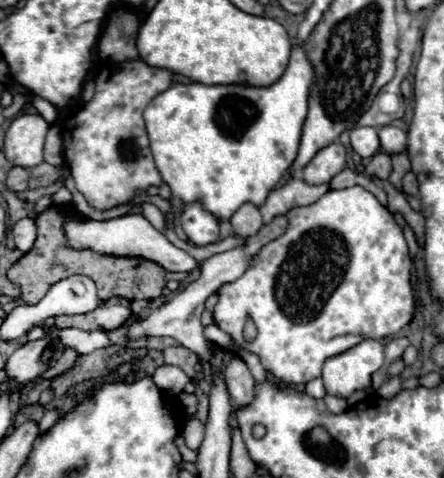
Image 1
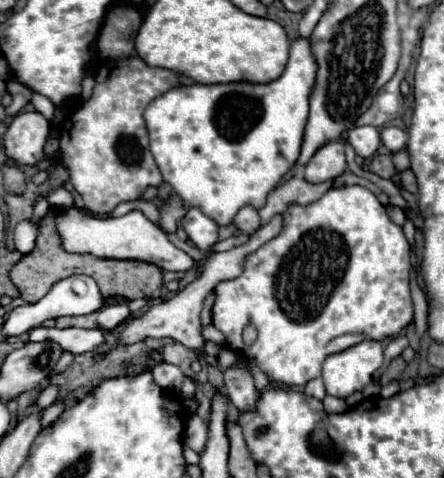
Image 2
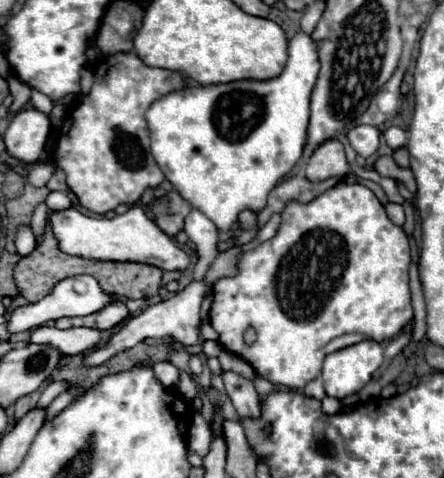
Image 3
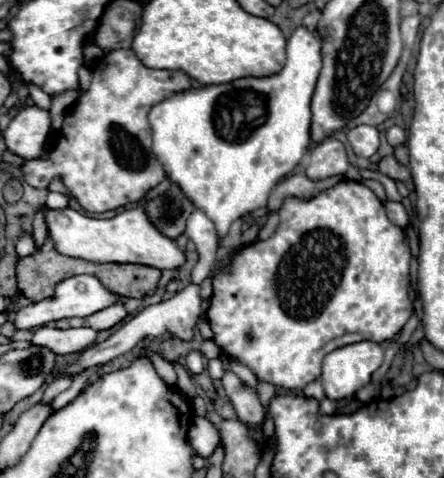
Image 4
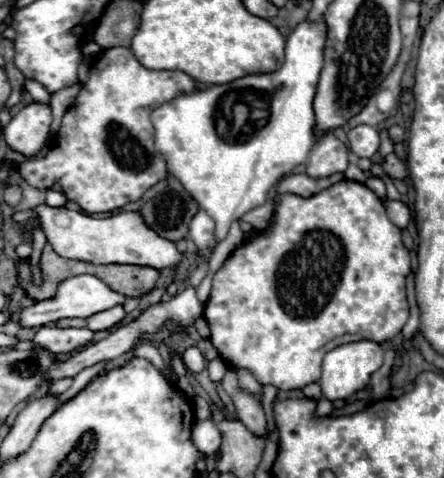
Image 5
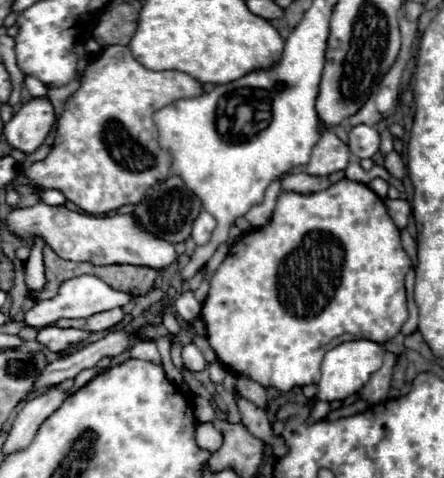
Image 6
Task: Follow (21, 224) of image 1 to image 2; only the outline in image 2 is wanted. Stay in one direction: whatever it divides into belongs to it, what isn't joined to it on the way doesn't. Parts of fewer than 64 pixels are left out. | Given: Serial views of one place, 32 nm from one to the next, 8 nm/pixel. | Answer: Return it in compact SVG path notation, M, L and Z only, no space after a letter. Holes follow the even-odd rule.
M20 222L14 228L14 242L16 242L16 250L20 254L28 254L34 250L36 246L36 230L32 226L32 222Z

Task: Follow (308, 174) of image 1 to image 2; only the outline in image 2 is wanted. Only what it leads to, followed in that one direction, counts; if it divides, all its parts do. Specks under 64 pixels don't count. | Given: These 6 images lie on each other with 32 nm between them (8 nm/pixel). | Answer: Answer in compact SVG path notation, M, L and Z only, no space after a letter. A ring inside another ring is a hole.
M332 140L316 150L316 154L310 158L310 162L304 168L304 178L308 182L324 182L330 178L338 178L348 170L344 146L338 140Z

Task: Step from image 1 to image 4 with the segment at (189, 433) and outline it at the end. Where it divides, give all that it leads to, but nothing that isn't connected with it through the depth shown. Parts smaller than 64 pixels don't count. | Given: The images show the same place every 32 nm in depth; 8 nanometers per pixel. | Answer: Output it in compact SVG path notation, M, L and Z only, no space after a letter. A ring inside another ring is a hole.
M194 418L194 424L190 428L190 444L192 448L202 456L202 458L208 458L216 448L218 448L218 442L220 442L220 432L216 430L216 426L206 420L206 418Z

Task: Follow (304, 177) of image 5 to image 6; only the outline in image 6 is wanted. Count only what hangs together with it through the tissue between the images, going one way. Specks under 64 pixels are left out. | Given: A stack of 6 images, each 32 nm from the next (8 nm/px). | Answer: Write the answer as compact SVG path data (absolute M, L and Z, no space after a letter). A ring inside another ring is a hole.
M292 172L292 174L282 176L282 190L310 194L310 192L320 192L320 190L332 186L334 182L338 182L342 178L344 178L344 172L334 172L330 176L312 176L306 172Z

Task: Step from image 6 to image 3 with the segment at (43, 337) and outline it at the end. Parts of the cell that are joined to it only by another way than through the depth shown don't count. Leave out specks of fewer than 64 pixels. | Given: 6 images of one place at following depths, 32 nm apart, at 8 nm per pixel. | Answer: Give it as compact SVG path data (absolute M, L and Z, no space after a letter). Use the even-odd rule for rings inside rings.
M40 326L32 330L30 342L54 346L56 350L62 352L62 356L72 356L72 354L84 354L86 350L92 350L100 342L100 332L94 328L58 330L54 326Z

